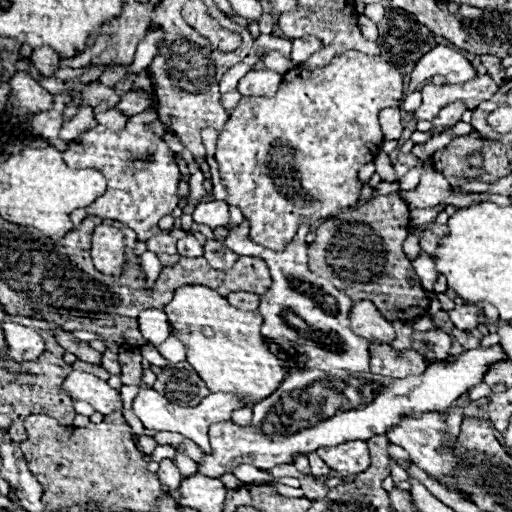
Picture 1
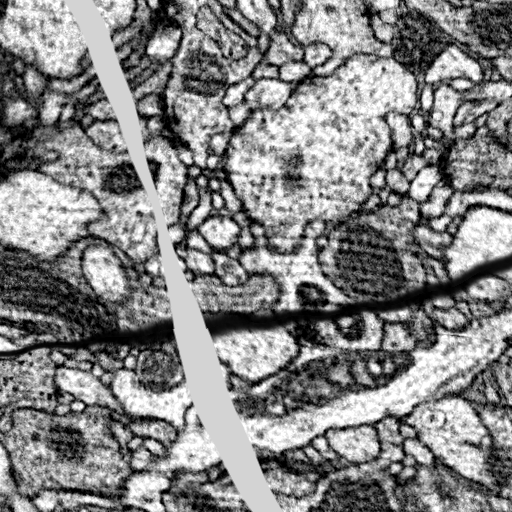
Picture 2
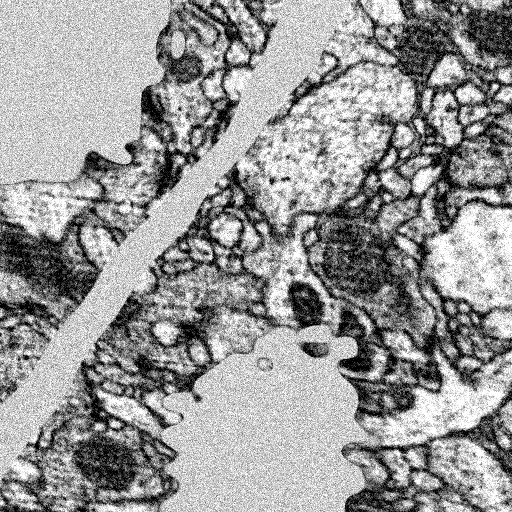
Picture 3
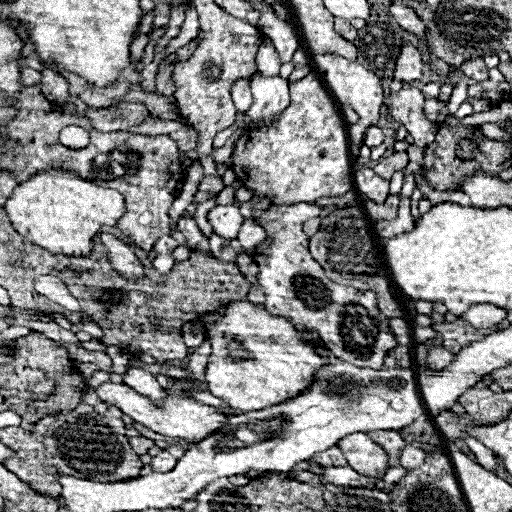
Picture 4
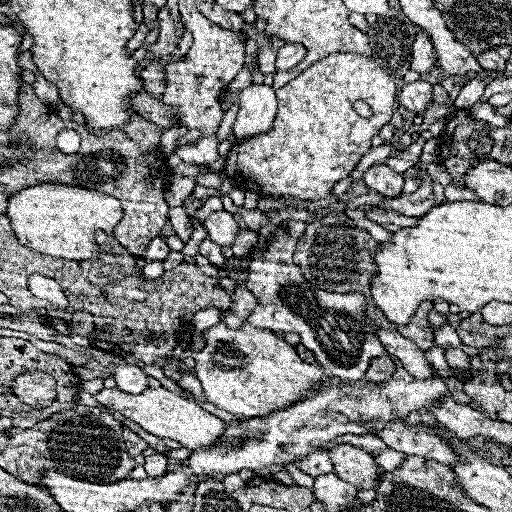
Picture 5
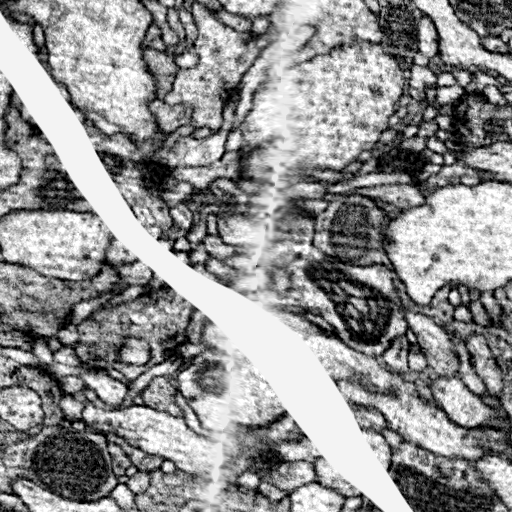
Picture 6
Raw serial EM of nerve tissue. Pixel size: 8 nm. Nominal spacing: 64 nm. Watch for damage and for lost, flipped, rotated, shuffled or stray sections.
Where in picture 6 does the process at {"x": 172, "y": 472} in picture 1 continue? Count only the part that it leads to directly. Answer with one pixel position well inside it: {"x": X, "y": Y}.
{"x": 139, "y": 483}

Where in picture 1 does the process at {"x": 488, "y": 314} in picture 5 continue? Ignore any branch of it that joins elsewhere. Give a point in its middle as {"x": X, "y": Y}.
{"x": 465, "y": 318}

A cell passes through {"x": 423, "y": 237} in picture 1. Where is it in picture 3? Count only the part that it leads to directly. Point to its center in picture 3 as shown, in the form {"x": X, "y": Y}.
{"x": 425, "y": 225}

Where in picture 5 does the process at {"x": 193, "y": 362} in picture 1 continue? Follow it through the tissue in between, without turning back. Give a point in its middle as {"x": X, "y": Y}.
{"x": 247, "y": 371}

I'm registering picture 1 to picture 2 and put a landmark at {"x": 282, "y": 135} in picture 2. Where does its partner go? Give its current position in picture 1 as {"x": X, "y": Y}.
{"x": 272, "y": 128}

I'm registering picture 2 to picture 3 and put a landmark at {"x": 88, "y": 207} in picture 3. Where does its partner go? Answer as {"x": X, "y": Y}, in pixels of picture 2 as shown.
{"x": 93, "y": 235}

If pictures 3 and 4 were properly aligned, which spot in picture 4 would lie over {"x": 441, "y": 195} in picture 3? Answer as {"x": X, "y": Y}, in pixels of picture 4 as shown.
{"x": 417, "y": 195}

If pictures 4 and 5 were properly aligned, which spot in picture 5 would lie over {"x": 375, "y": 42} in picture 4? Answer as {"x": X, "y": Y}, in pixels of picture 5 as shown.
{"x": 391, "y": 36}

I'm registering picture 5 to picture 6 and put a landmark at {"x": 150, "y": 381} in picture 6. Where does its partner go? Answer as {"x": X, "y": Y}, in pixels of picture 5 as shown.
{"x": 164, "y": 364}

